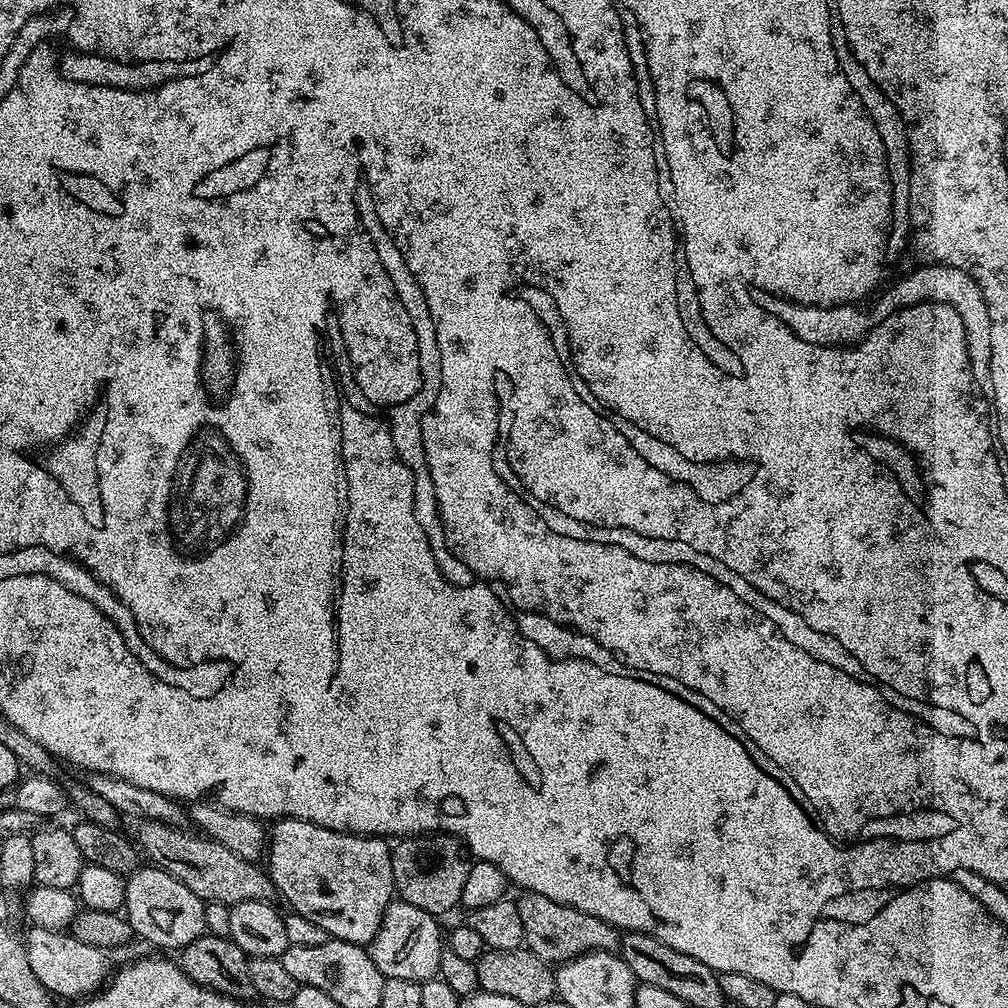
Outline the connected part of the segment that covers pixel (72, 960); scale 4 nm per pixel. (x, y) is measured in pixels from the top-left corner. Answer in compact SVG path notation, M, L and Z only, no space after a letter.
M35 926L27 929L28 936L23 937L26 958L30 958L30 966L34 970L34 978L42 982L42 986L53 997L65 996L69 1002L87 998L100 991L110 976L108 968L109 953L98 946L86 946L86 942L78 942L71 931L55 932Z

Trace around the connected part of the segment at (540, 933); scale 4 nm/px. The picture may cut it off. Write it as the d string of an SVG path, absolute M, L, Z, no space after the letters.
M524 892L521 897L516 900L516 905L522 918L524 944L529 952L548 964L559 966L587 952L616 952L619 949L621 929L602 922L602 918L559 904L542 894Z

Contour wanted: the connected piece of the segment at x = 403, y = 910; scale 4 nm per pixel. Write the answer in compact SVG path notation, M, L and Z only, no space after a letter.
M399 898L393 899L384 912L382 922L378 926L378 934L370 945L374 966L385 978L406 978L423 982L431 980L440 971L440 953L442 951L442 932L440 936L440 923L437 917L431 916L426 910L418 910L418 906L410 906L410 902Z

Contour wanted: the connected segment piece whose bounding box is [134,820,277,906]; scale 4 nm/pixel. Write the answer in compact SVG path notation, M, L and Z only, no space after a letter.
M153 820L139 821L136 827L138 828L136 830L136 836L134 835L134 838L135 841L137 842L137 845L139 846L139 849L143 852L143 855L145 857L147 855L151 859L149 861L155 867L159 867L164 871L170 873L172 877L177 878L178 882L182 882L182 884L186 886L186 888L190 890L192 894L198 897L199 900L203 900L204 903L227 904L231 906L237 904L238 902L262 901L262 900L267 900L270 902L275 899L277 891L276 888L273 886L272 880L269 879L269 877L267 876L267 871L261 865L258 865L255 861L249 861L244 858L240 858L238 854L234 854L232 850L227 850L226 846L222 846L222 844L218 843L217 840L211 840L208 837L205 837L197 833L194 833L195 835L190 834L188 833L188 830L166 826L164 823L156 823Z

